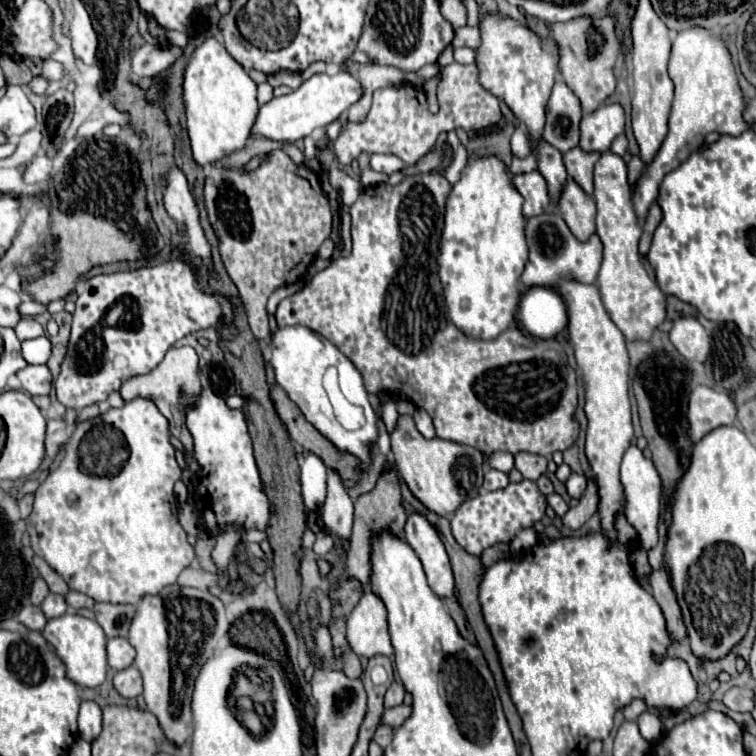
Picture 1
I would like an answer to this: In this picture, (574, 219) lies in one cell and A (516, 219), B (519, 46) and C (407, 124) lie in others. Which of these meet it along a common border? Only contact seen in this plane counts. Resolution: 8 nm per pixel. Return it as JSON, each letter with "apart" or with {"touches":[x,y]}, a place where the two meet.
{"A":"apart","B":{"touches":[561,192]},"C":"apart"}

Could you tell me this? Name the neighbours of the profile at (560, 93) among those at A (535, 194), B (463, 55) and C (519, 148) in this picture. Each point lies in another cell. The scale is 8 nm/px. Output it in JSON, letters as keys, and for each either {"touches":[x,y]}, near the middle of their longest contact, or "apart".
{"A":"apart","B":"apart","C":"apart"}

